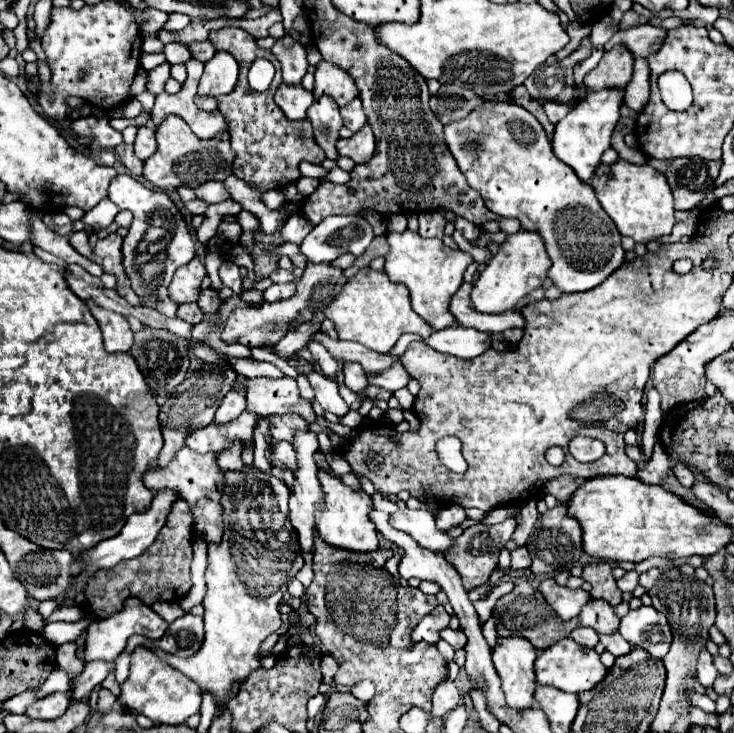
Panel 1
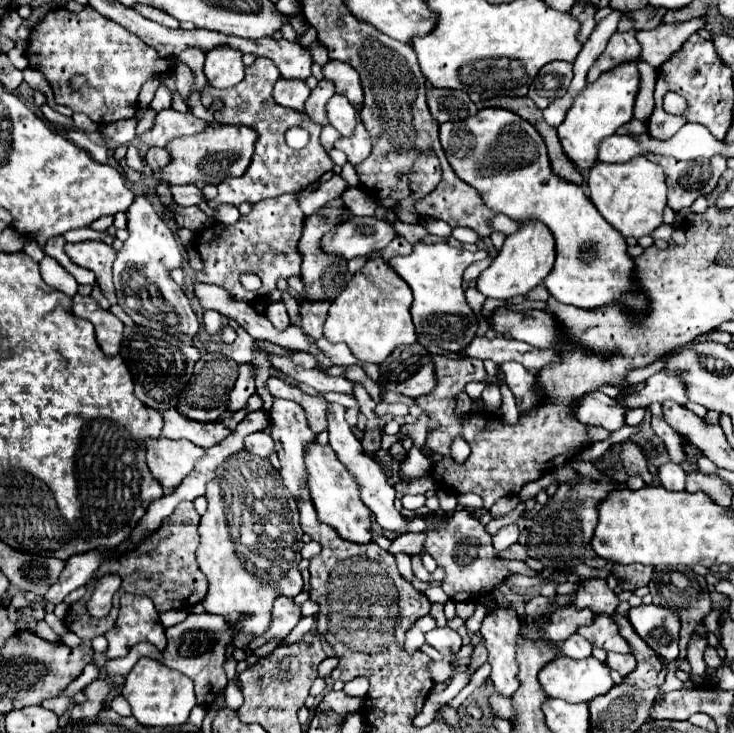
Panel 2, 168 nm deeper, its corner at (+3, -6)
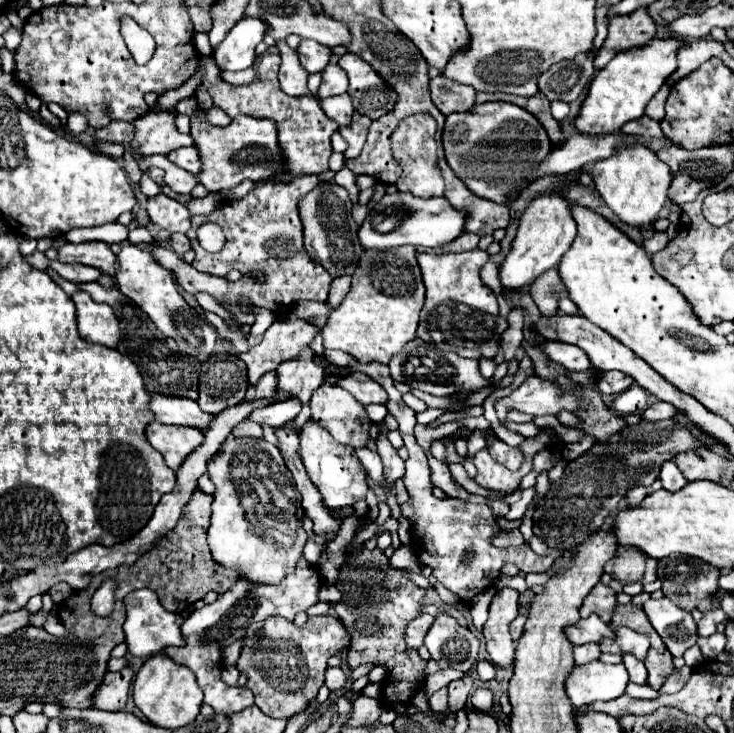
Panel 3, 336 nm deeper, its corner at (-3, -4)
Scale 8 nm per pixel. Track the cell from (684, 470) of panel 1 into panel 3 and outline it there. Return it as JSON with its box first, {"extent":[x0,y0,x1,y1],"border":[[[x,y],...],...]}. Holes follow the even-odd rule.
{"extent":[659,460,687,492],"border":[[[671,460],[661,466],[659,480],[663,482],[663,488],[669,490],[669,492],[677,492],[677,490],[681,490],[681,488],[687,484],[685,476],[681,474],[681,470],[679,470],[679,468],[675,466],[675,462],[671,462]]]}

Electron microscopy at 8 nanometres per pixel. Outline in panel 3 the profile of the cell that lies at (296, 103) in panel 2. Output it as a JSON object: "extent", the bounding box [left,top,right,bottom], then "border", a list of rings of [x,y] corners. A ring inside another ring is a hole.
{"extent":[277,40,309,96],"border":[[[285,40],[277,42],[277,48],[281,50],[281,70],[279,70],[279,82],[281,82],[281,90],[289,96],[305,96],[309,94],[307,88],[307,72],[299,62],[299,56],[295,50],[291,50],[287,46]]]}

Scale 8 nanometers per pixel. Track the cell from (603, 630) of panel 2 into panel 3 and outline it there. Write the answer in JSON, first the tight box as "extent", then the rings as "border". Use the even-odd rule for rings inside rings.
{"extent":[601,628,649,660],"border":[[[617,628],[617,640],[603,640],[601,652],[609,654],[633,654],[637,660],[645,660],[649,650],[649,640],[641,636],[639,632],[633,632],[629,628]]]}

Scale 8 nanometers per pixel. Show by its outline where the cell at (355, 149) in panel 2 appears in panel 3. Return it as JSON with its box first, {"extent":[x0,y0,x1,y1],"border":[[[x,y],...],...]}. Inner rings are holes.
{"extent":[339,112,371,158],"border":[[[359,112],[353,114],[353,122],[349,126],[343,126],[339,128],[339,134],[347,140],[349,148],[345,152],[345,158],[357,158],[365,140],[367,140],[367,132],[369,132],[369,126],[371,126],[371,120]]]}

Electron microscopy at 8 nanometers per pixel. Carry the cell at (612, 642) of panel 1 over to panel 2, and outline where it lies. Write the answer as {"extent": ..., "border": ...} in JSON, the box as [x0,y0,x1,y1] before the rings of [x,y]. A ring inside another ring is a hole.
{"extent":[607,652,635,676],"border":[[[607,652],[607,664],[615,668],[621,676],[627,676],[635,668],[633,654],[619,654],[619,652]]]}

